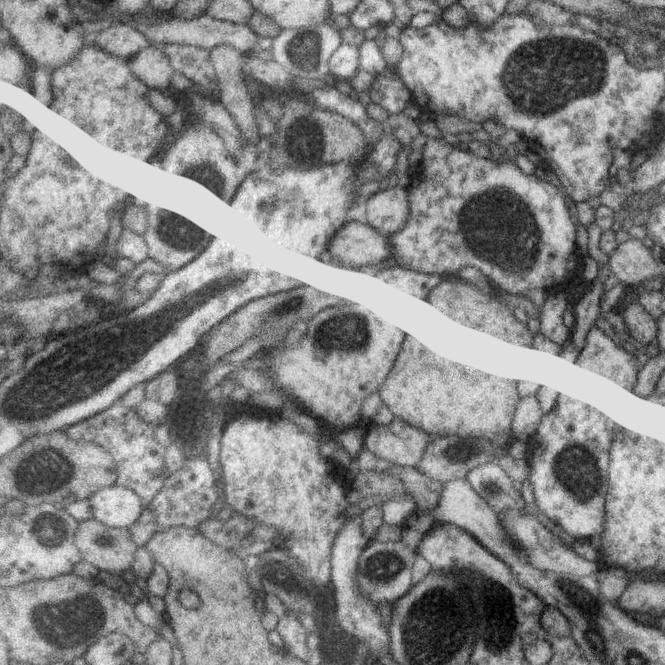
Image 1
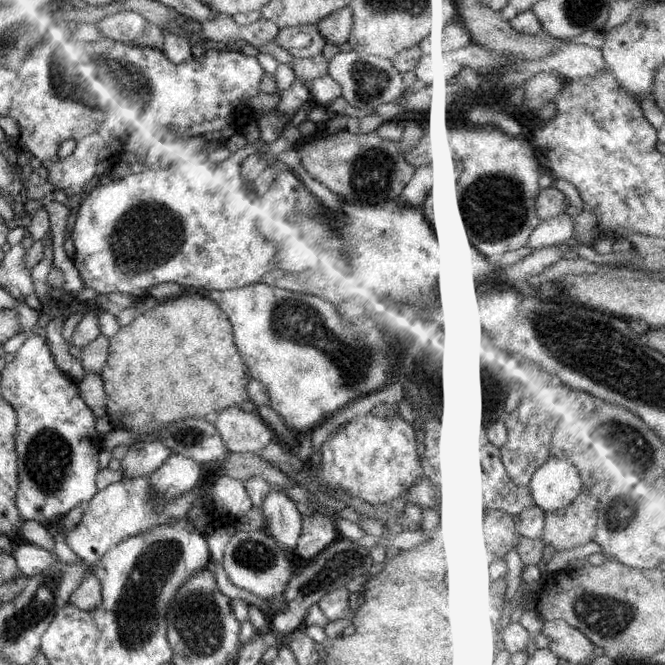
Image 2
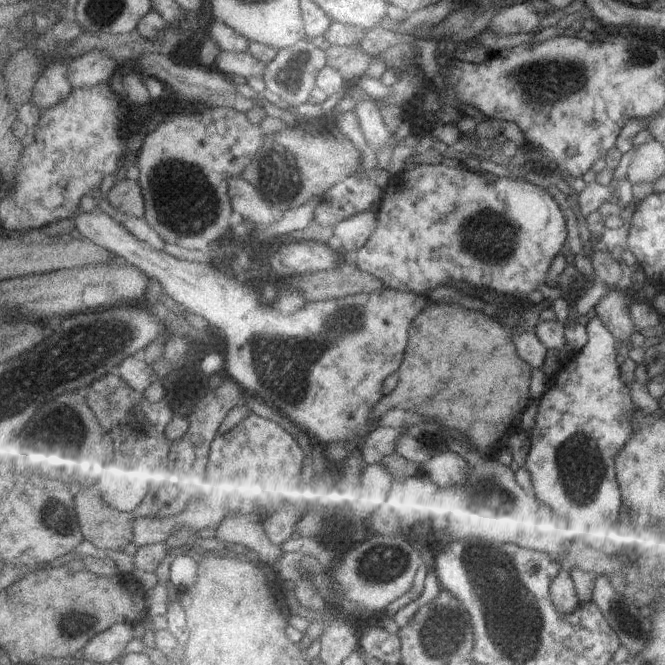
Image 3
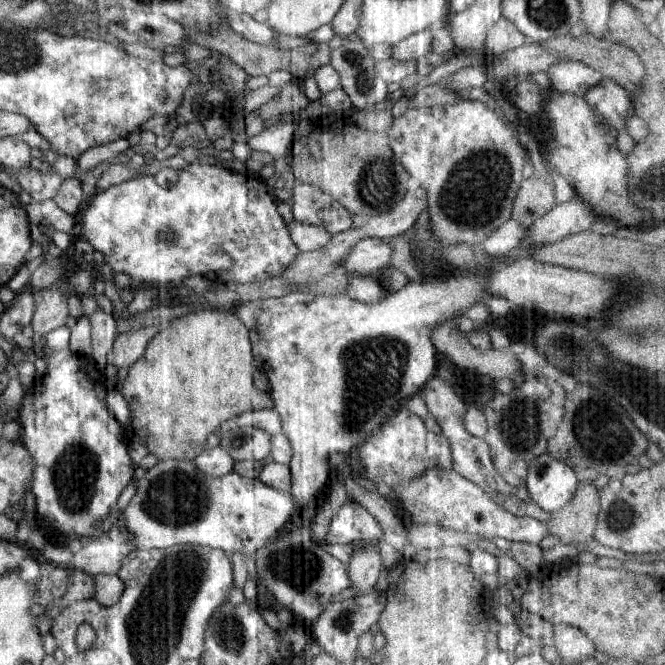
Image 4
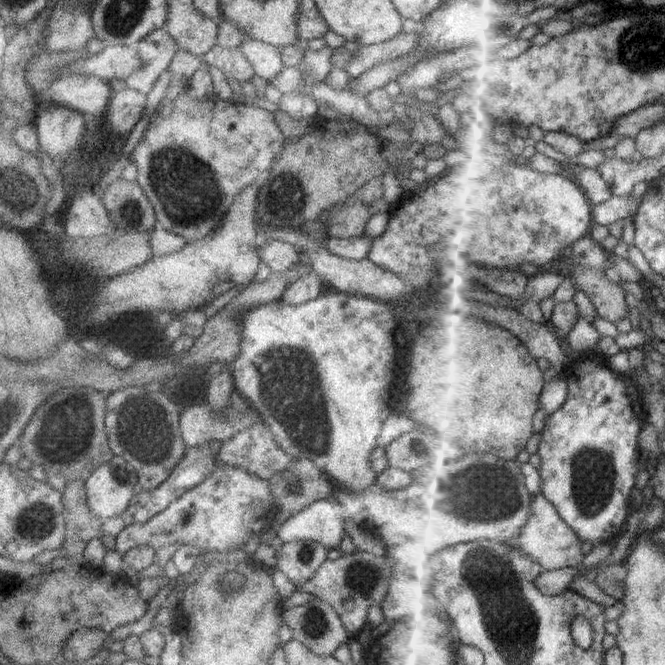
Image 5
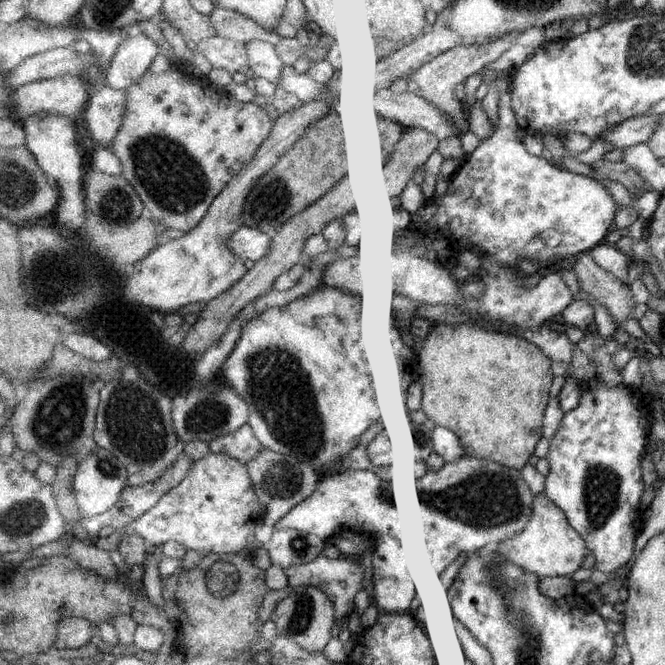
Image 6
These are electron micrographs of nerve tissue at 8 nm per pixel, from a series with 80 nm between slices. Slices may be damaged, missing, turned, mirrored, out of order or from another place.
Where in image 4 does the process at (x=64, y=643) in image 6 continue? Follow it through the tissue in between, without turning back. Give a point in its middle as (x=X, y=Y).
(x=572, y=646)

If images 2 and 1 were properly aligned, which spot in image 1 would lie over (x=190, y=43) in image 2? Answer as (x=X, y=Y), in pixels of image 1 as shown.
(x=471, y=22)

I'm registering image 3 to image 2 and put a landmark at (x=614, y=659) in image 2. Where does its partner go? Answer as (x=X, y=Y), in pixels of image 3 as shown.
(x=66, y=664)

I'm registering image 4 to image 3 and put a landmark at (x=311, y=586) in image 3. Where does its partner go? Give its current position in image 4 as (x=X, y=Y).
(x=360, y=585)

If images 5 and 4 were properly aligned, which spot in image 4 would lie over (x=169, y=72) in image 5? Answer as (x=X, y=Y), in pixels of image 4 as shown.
(x=494, y=65)

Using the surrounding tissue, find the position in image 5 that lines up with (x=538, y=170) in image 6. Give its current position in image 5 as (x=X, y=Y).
(x=523, y=166)

